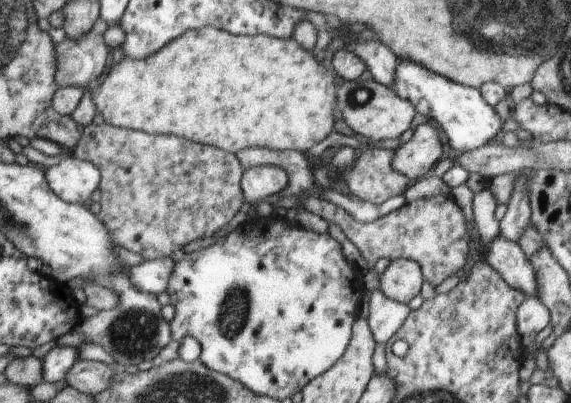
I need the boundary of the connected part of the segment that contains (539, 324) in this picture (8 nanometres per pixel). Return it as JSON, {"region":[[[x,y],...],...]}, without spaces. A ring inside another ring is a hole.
{"region":[[[524,295],[524,302],[516,311],[516,331],[527,346],[533,346],[535,336],[550,324],[550,314],[541,301],[531,295]]]}

